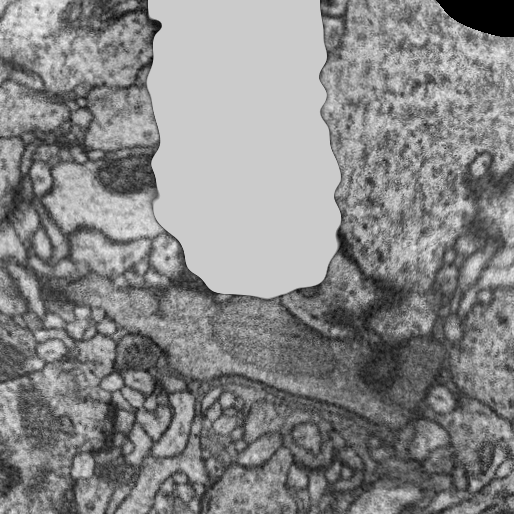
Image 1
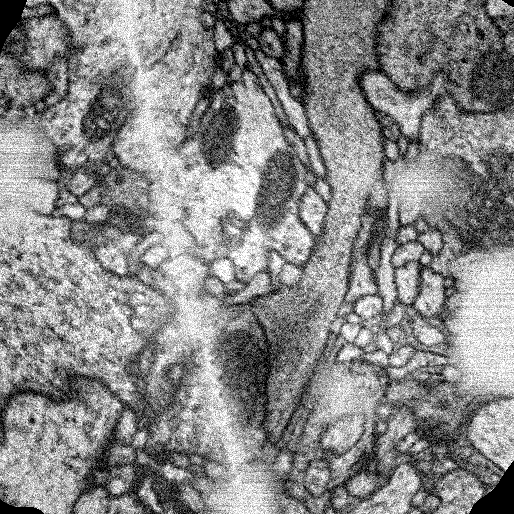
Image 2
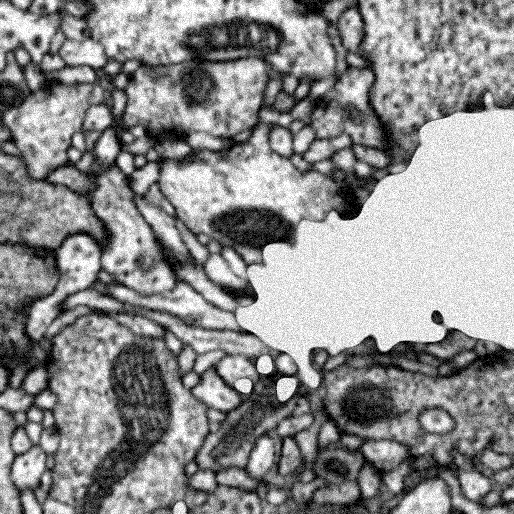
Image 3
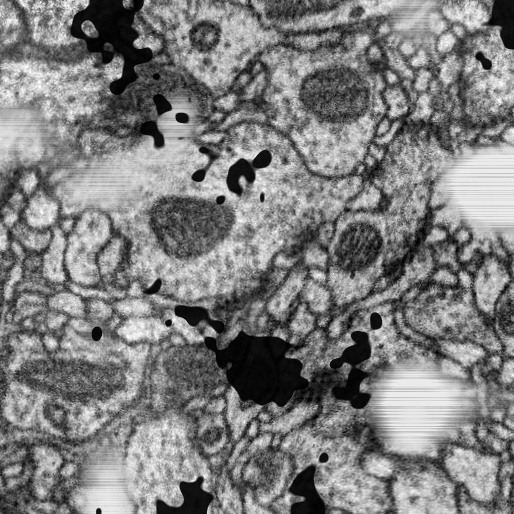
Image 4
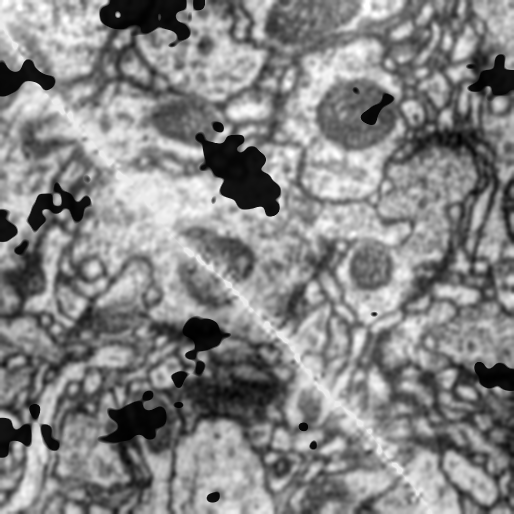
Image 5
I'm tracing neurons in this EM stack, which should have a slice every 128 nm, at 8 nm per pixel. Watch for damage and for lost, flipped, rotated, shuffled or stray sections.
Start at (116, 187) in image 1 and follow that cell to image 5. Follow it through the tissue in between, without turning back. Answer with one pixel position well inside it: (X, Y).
(229, 251)

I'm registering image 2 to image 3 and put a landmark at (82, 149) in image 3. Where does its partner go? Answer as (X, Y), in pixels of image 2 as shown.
(265, 16)

